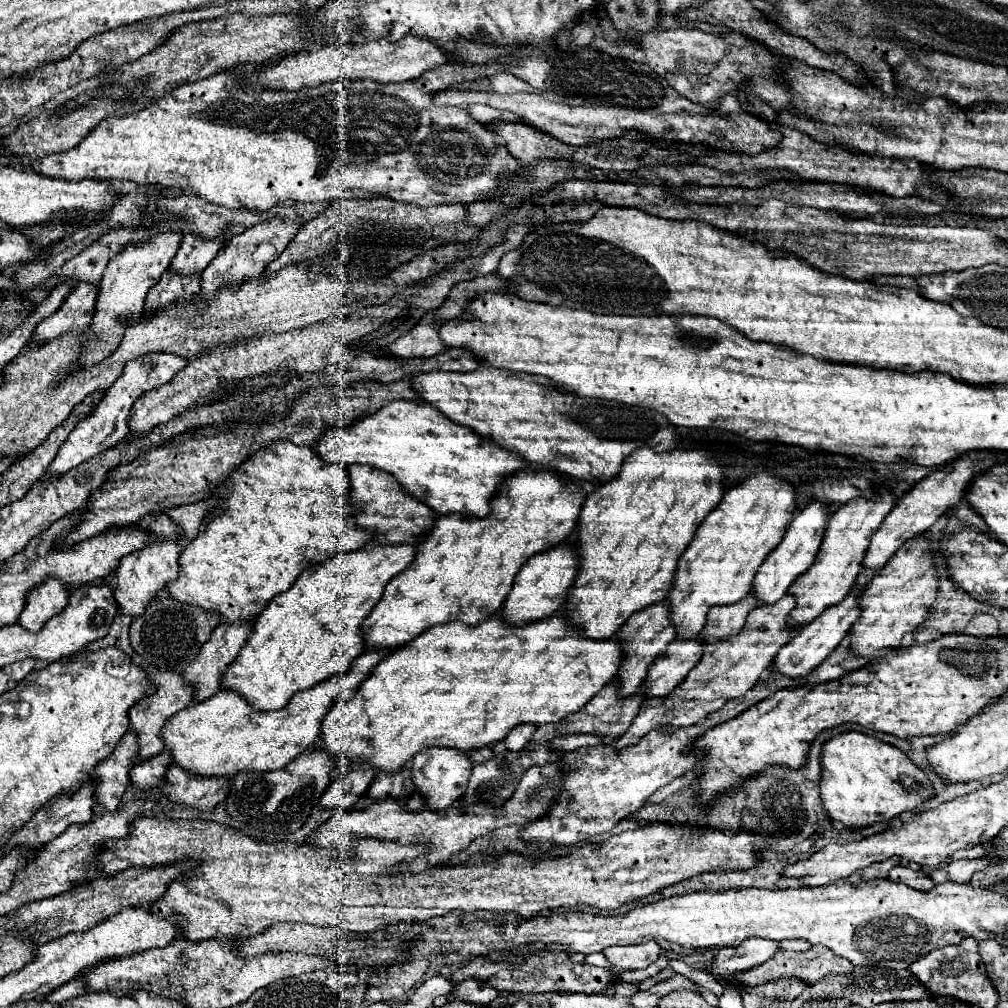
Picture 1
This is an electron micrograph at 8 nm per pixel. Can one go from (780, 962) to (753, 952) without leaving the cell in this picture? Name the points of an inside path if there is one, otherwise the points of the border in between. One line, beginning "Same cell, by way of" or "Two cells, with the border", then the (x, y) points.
Two cells, with the border (735, 981), (734, 976), (736, 974), (741, 974), (749, 971), (749, 969), (753, 969), (753, 967), (761, 966), (780, 950)

